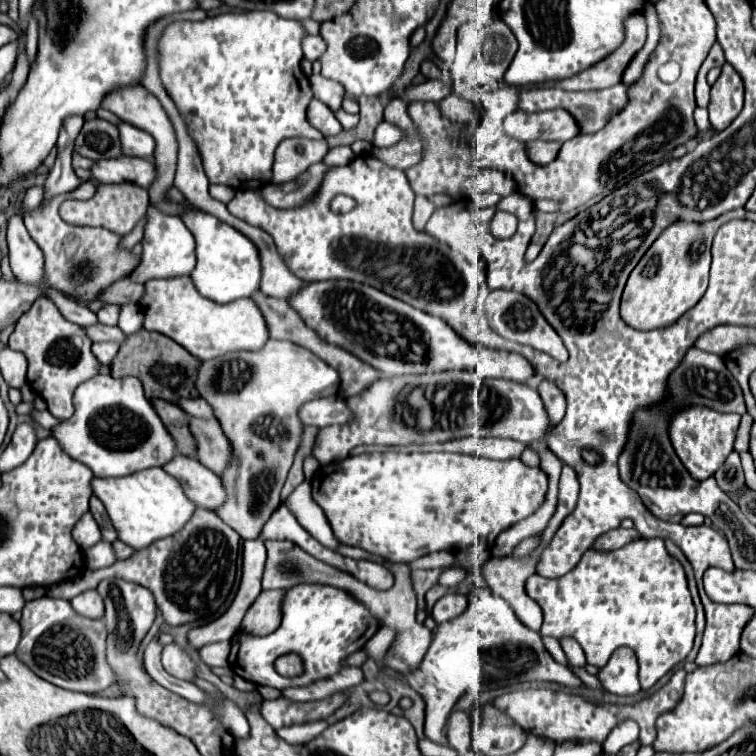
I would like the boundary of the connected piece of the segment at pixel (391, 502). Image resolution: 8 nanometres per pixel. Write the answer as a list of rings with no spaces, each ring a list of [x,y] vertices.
[[[375,452],[375,454],[359,454],[359,456],[349,456],[345,460],[339,460],[339,462],[331,462],[327,466],[321,466],[313,480],[311,480],[311,486],[313,486],[313,500],[323,508],[331,528],[333,528],[333,534],[337,536],[339,542],[343,544],[349,544],[349,546],[357,546],[357,548],[363,548],[371,554],[377,554],[385,560],[391,560],[391,562],[413,562],[421,556],[427,556],[431,552],[439,552],[439,550],[449,550],[449,552],[461,552],[461,550],[467,550],[471,548],[473,544],[481,544],[485,550],[491,550],[493,544],[495,544],[495,538],[505,530],[509,528],[511,524],[531,516],[541,504],[543,504],[543,498],[547,494],[547,474],[541,470],[541,468],[531,468],[531,466],[525,466],[519,458],[511,458],[511,460],[491,460],[491,458],[479,458],[479,456],[467,456],[467,454],[449,454],[449,452],[427,452],[427,454],[419,454],[419,452],[413,452],[413,454],[405,454],[405,452]]]

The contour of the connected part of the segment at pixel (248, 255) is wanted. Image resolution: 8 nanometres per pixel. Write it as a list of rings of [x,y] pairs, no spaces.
[[[191,208],[181,214],[181,220],[197,242],[197,266],[195,272],[191,272],[191,278],[195,280],[199,292],[219,304],[227,304],[239,298],[251,298],[261,284],[261,256],[257,246],[253,246],[247,236],[241,236],[233,226],[207,212]]]

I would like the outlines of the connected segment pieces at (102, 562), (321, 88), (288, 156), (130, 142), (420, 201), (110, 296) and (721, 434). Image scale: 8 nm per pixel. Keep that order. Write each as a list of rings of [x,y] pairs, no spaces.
[[[99,540],[95,546],[85,550],[85,566],[89,570],[105,568],[105,566],[111,566],[115,562],[117,562],[117,556],[115,556],[115,548],[111,542]]]
[[[311,76],[311,88],[313,88],[313,94],[315,98],[319,98],[321,102],[325,102],[333,112],[337,112],[341,108],[341,102],[343,102],[343,86],[331,82],[323,76]]]
[[[287,138],[279,144],[273,164],[273,182],[293,180],[312,164],[321,162],[329,148],[325,140],[307,140],[307,138]]]
[[[127,122],[119,124],[119,134],[121,134],[121,144],[123,144],[123,154],[125,156],[139,156],[139,158],[153,158],[155,154],[155,140],[151,134],[145,130],[133,128]]]
[[[417,196],[417,198],[415,198],[415,214],[413,214],[413,224],[415,224],[415,228],[423,230],[425,222],[431,218],[433,212],[435,212],[435,204],[433,204],[427,196]]]
[[[123,278],[119,282],[115,282],[111,288],[107,288],[107,292],[103,292],[99,296],[99,300],[107,302],[107,304],[139,304],[141,298],[145,294],[145,286],[143,284],[135,284],[129,278]]]
[[[683,406],[671,416],[669,420],[671,444],[695,480],[705,480],[723,466],[727,456],[733,452],[739,422],[741,422],[739,414],[721,414],[707,406]]]

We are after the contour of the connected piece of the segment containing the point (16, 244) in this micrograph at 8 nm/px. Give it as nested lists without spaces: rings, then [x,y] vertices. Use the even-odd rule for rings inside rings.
[[[19,212],[9,218],[7,242],[11,270],[15,278],[25,284],[39,284],[43,278],[43,252],[29,236]]]

